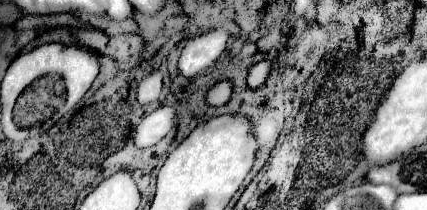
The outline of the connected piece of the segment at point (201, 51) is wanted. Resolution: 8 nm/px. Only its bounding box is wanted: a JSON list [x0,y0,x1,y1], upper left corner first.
[179,28,229,78]

